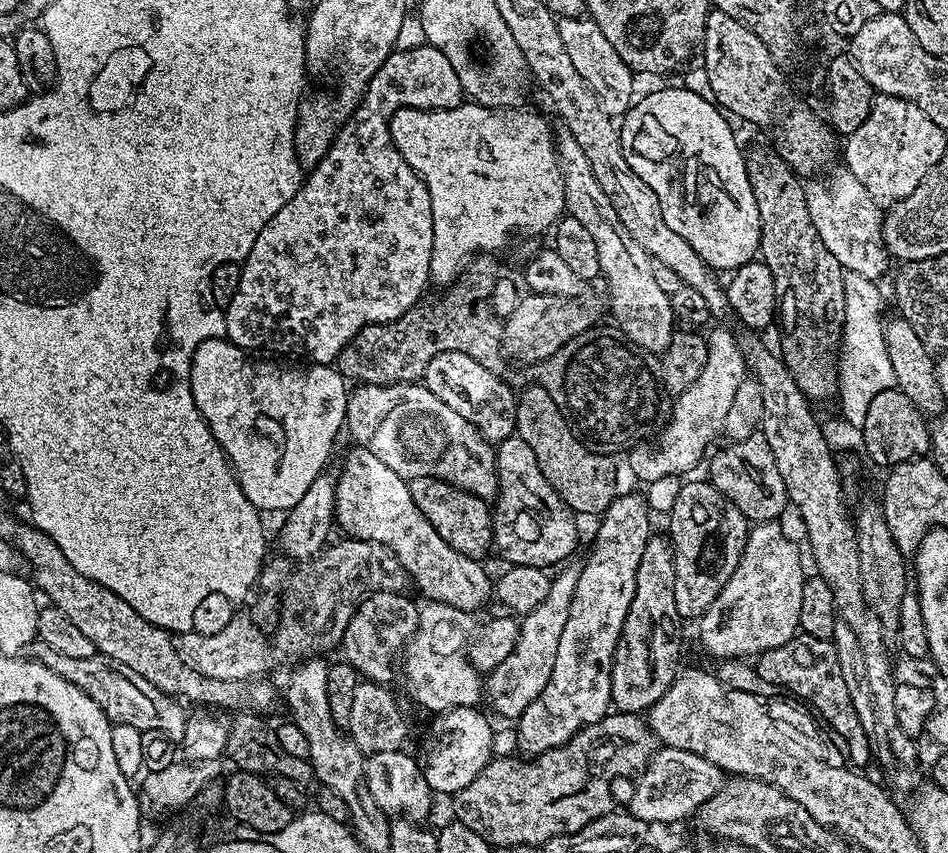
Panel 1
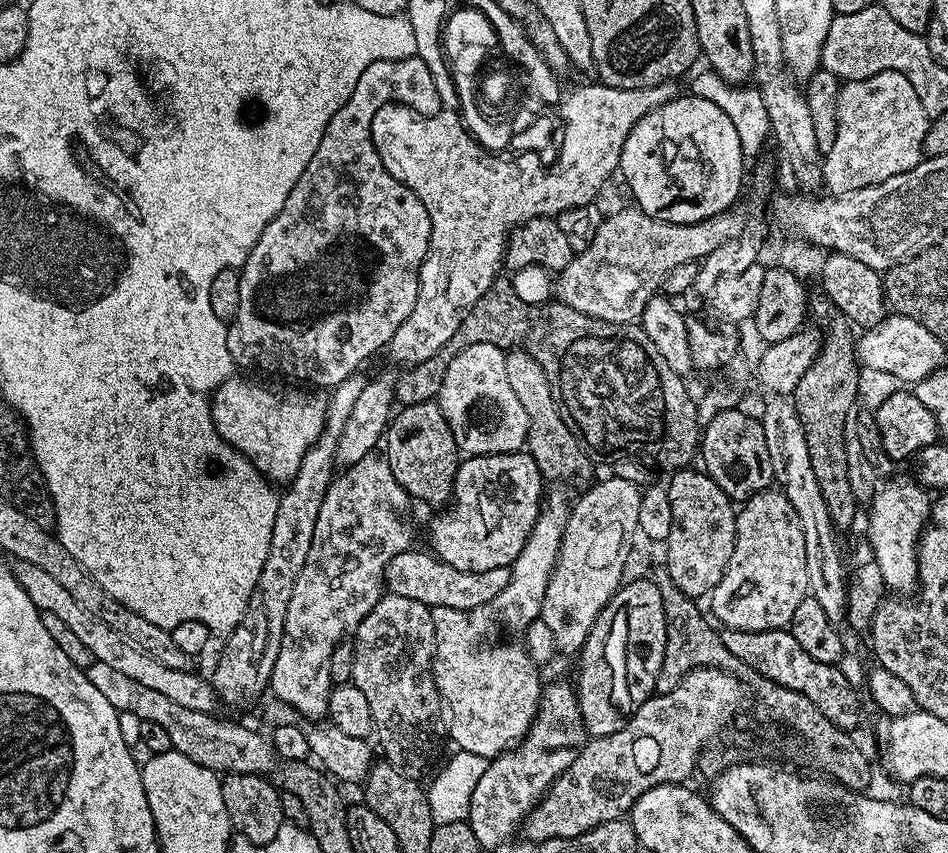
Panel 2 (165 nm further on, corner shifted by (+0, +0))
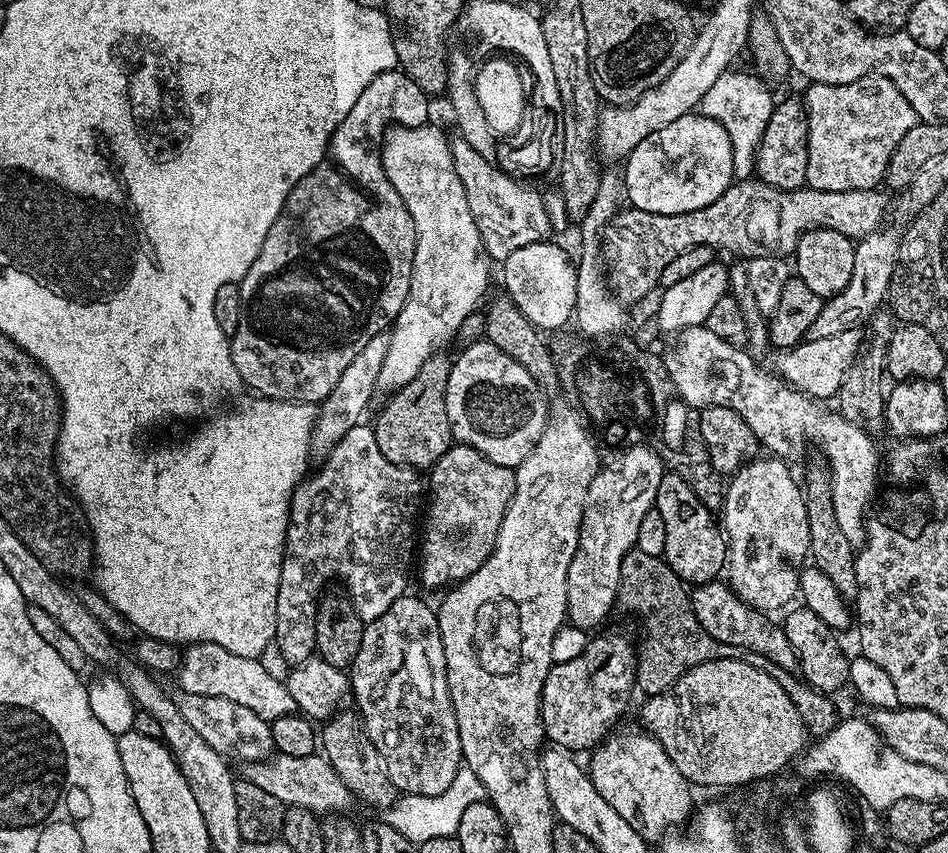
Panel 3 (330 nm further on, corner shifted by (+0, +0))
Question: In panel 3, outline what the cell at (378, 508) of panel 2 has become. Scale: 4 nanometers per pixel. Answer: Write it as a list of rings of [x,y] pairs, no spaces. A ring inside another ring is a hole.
[[[361,422],[355,424],[354,427],[346,434],[346,438],[342,438],[342,442],[338,442],[334,446],[334,450],[330,452],[327,459],[325,459],[315,473],[320,480],[312,476],[316,482],[316,488],[324,488],[324,492],[320,492],[318,500],[323,506],[321,509],[321,517],[314,522],[313,535],[308,536],[308,544],[304,544],[304,548],[300,548],[300,552],[296,552],[296,556],[292,556],[292,560],[288,560],[288,568],[282,568],[280,575],[280,585],[278,586],[278,602],[276,603],[276,639],[274,641],[275,647],[280,647],[280,656],[288,663],[288,666],[295,666],[297,664],[305,664],[308,660],[313,659],[316,652],[316,615],[318,613],[318,605],[321,603],[322,594],[320,591],[328,584],[328,579],[332,575],[344,580],[344,588],[347,599],[351,600],[352,608],[360,615],[361,620],[367,622],[369,620],[376,620],[382,614],[386,614],[386,610],[390,610],[390,606],[399,596],[405,595],[406,588],[404,588],[404,575],[408,572],[408,551],[414,548],[414,539],[409,535],[410,517],[412,517],[413,501],[416,492],[422,488],[421,481],[416,480],[417,473],[407,466],[401,466],[390,462],[386,458],[386,454],[382,454],[382,450],[378,450],[378,442],[376,441],[375,427],[369,426],[367,423]]]

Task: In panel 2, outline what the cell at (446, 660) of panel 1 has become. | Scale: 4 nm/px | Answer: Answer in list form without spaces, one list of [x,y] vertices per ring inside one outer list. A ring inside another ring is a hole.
[[[549,491],[540,501],[540,513],[534,522],[534,530],[530,538],[526,538],[522,554],[518,554],[518,558],[510,565],[510,582],[506,582],[506,590],[502,590],[498,598],[490,598],[486,606],[474,606],[474,610],[432,609],[436,635],[432,677],[440,692],[443,707],[450,717],[450,740],[456,743],[455,747],[459,750],[489,758],[505,755],[524,739],[534,722],[540,705],[542,683],[540,684],[541,669],[528,653],[528,628],[535,620],[540,619],[542,598],[546,594],[546,586],[560,553],[569,511],[570,499],[568,500],[564,492]]]

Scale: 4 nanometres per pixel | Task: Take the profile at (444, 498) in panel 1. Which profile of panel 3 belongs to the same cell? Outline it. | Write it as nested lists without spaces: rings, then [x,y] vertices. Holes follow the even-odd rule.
[[[444,354],[431,356],[406,386],[387,397],[388,405],[374,421],[378,450],[390,462],[413,470],[431,470],[448,453],[454,443],[450,418],[446,414],[446,382],[450,378],[452,360]]]

